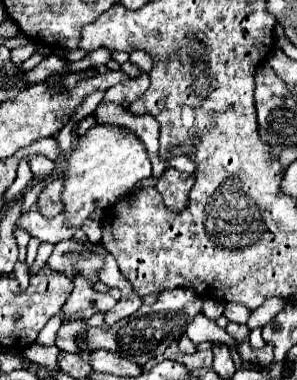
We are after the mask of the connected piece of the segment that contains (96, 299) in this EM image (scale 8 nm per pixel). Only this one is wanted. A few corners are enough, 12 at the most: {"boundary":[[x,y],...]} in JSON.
{"boundary":[[84,277],[74,279],[74,291],[62,307],[62,323],[88,307],[108,311],[114,299],[98,293]]}

